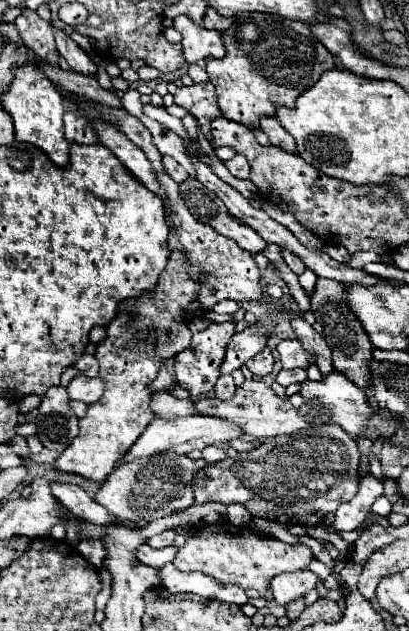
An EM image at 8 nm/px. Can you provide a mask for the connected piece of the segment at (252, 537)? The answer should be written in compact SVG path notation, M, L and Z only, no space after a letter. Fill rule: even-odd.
M229 522L199 526L185 546L179 548L173 564L183 572L205 572L223 584L241 586L249 598L265 596L269 580L281 572L303 570L313 560L313 552L305 544L289 546L273 538L261 538L249 528L239 528Z

